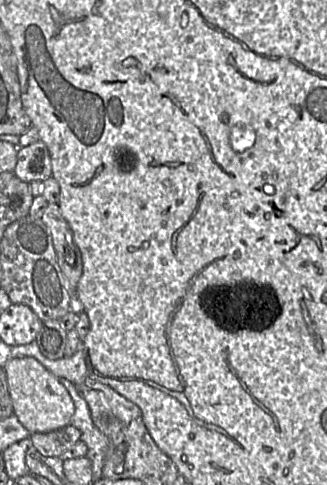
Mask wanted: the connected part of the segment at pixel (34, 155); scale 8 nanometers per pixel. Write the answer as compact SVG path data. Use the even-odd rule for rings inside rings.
M39 140L28 146L18 147L17 163L13 173L26 183L50 178L52 164L47 146Z

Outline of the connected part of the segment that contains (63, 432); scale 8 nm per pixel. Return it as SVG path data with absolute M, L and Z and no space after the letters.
M69 424L47 433L33 433L29 438L32 446L43 456L59 457L80 440L81 433L76 427Z

